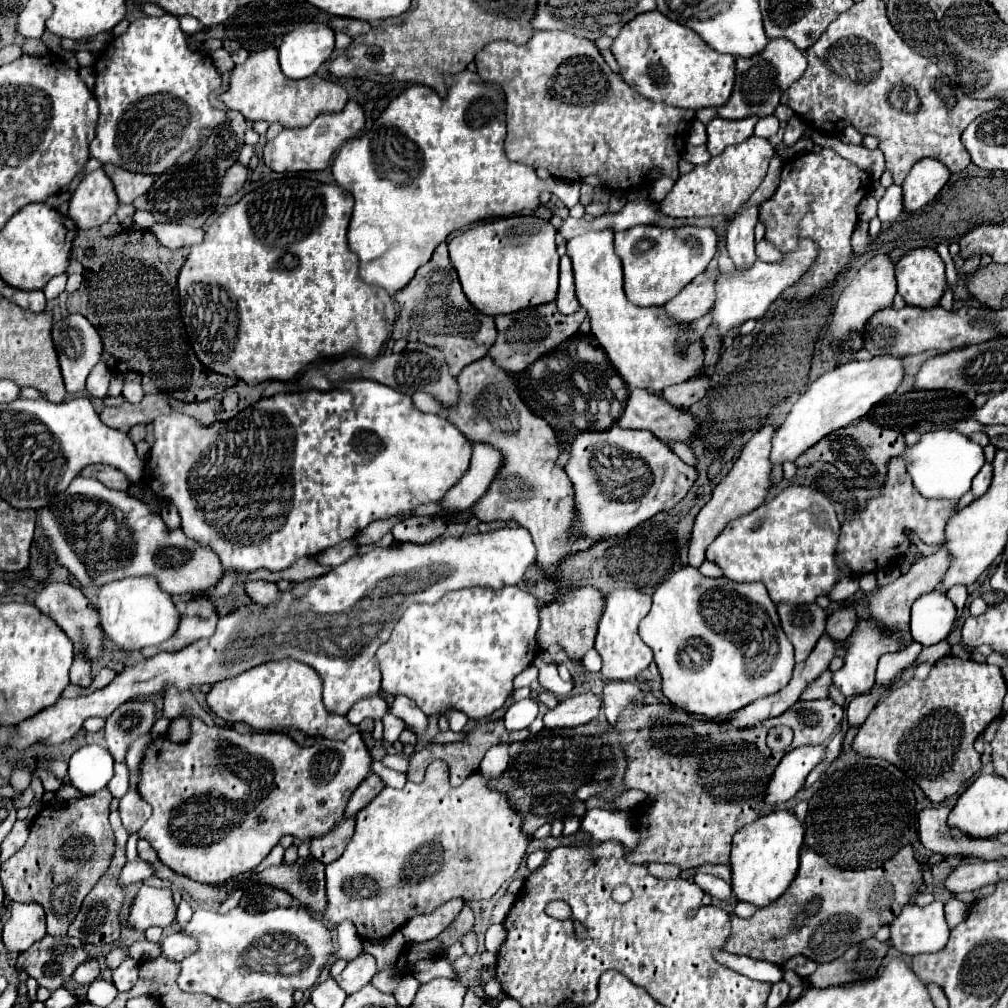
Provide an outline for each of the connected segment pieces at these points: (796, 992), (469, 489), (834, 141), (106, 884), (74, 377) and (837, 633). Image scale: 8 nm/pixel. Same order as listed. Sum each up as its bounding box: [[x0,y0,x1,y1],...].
[[783,970,805,1002],[441,444,505,512],[809,132,885,180],[69,810,129,946],[53,314,103,396],[825,606,857,642]]

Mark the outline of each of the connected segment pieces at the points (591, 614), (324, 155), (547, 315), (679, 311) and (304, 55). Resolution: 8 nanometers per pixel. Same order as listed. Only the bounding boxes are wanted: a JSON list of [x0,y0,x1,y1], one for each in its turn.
[[537,588,605,662],[263,100,365,172],[489,302,587,372],[665,270,717,322],[279,24,335,78]]

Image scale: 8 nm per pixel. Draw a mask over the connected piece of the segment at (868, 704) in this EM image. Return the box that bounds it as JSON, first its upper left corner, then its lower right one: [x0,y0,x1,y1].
[847,688,885,728]

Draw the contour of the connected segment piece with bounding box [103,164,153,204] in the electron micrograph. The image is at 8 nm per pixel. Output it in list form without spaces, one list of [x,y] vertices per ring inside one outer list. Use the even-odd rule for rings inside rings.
[[[105,164],[103,170],[115,184],[115,192],[121,204],[133,204],[133,200],[141,194],[147,194],[147,190],[153,184],[153,176],[149,174],[133,174],[113,164]]]

